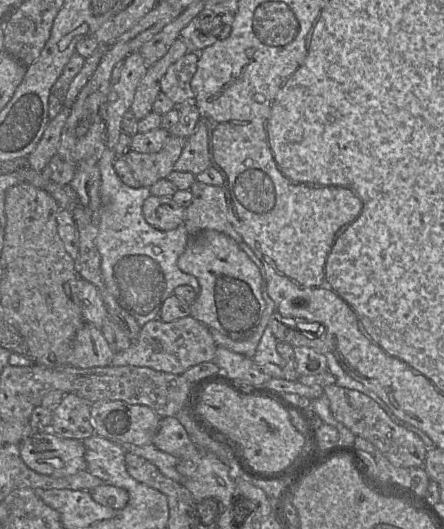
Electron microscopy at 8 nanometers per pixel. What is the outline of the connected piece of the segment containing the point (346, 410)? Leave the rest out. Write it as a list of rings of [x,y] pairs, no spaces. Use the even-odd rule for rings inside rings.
[[[331,384],[323,387],[329,408],[337,421],[346,426],[356,437],[371,442],[392,465],[399,468],[424,467],[427,447],[413,432],[394,423],[378,404],[367,395]]]

